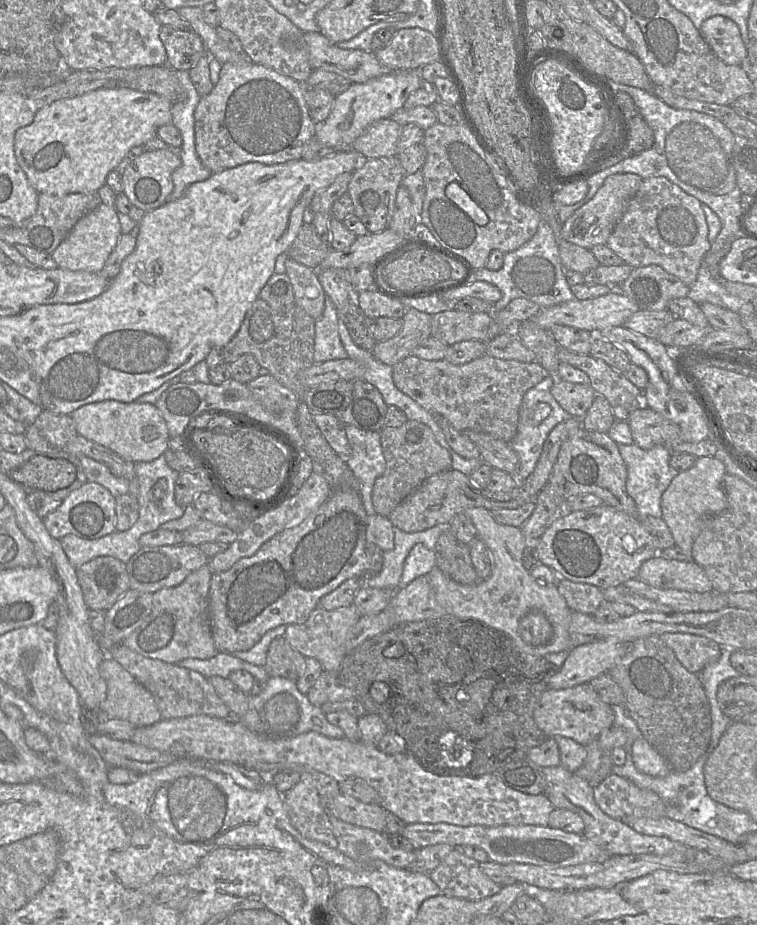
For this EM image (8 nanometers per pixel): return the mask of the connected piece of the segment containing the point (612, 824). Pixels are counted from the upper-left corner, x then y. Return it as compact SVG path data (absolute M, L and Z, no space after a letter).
M561 765L542 767L541 773L545 780L544 794L553 806L555 808L567 809L580 815L584 822L583 835L611 854L665 855L674 849L685 846L682 843L672 841L666 837L639 833L628 823L610 817L595 802L593 787L590 786L586 780L577 776L575 773L569 772Z

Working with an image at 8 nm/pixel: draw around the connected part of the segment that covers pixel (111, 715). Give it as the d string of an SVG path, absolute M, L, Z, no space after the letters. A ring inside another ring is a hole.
M106 656L99 671L107 685L101 712L108 719L122 719L135 727L151 726L162 720L152 694L116 660Z

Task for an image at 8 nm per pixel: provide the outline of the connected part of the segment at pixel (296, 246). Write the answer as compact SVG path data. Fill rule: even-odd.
M303 223L294 242L285 252L287 257L309 268L317 268L330 247L321 240L312 223Z

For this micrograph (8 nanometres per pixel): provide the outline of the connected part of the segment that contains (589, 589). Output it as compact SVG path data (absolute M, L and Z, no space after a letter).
M562 579L557 587L572 611L594 615L605 601L602 589L595 585Z

